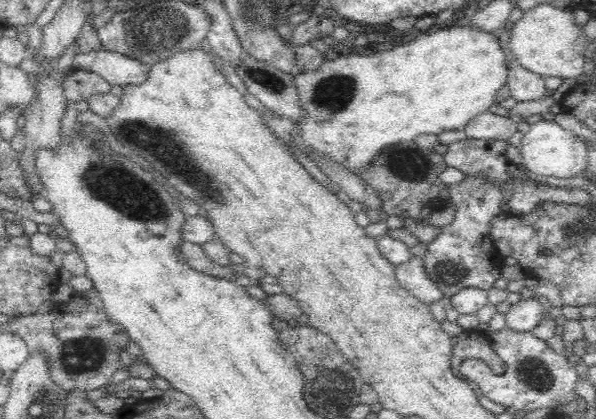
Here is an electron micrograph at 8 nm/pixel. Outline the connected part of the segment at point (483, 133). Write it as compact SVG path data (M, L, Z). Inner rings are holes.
M483 111L473 117L463 129L463 134L471 139L506 141L517 131L517 124L510 116L501 116Z

